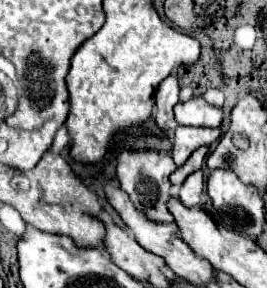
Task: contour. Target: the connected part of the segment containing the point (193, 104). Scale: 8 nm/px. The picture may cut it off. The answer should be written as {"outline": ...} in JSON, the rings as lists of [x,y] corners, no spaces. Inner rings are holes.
{"outline":[[[192,97],[188,101],[180,101],[174,107],[174,115],[178,125],[204,125],[204,127],[220,127],[224,113],[220,107],[206,103],[204,97]]]}

